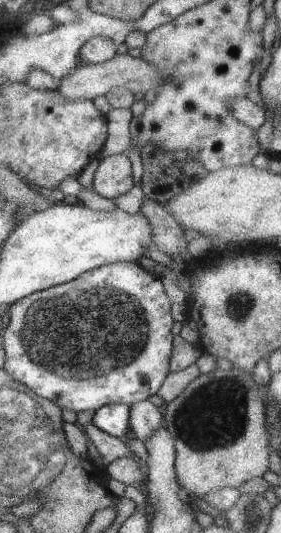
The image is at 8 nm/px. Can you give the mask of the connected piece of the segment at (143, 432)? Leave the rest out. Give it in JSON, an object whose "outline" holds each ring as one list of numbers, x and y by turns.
{"outline":[[151,400,137,401,131,407,131,429,142,443,149,442,164,424,164,406,157,407]]}

